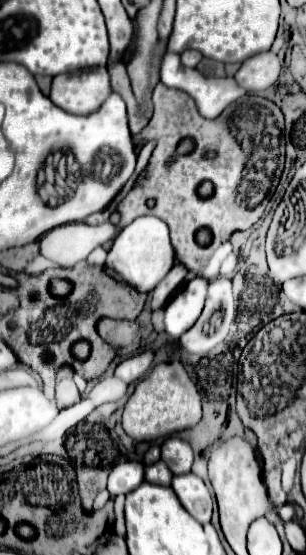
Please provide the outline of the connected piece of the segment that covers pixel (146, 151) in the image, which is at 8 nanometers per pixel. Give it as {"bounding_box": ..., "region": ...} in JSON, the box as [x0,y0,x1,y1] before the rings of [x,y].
{"bounding_box":[109,141,155,206],"region":[[[151,141],[145,144],[141,149],[140,153],[138,153],[137,163],[135,167],[135,171],[122,190],[118,193],[118,195],[114,198],[109,206],[113,206],[113,204],[117,204],[129,190],[134,186],[139,174],[144,170],[146,165],[148,164],[149,158],[152,154],[153,148],[155,147],[155,142]]]}

